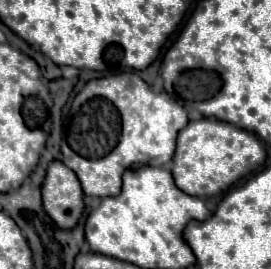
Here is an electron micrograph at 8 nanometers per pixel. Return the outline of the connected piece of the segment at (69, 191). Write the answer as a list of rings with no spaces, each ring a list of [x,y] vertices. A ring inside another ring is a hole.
[[[58,160],[48,166],[42,200],[46,214],[64,228],[74,228],[84,212],[84,192],[78,176]]]

